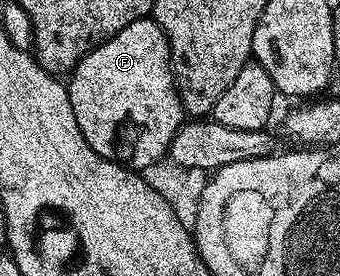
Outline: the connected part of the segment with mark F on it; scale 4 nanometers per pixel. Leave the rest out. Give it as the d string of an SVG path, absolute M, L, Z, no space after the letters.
M154 18L135 20L132 24L119 31L116 36L110 36L110 38L96 46L93 51L84 54L77 62L77 66L71 69L66 85L69 102L73 106L73 118L77 118L77 126L81 130L81 134L85 134L85 142L89 142L92 150L97 154L101 154L107 160L113 160L116 164L124 165L132 170L142 170L147 166L153 166L154 163L162 161L171 149L171 142L177 134L177 130L185 123L181 93L171 71L171 48L167 44L167 35L164 34L161 26Z

